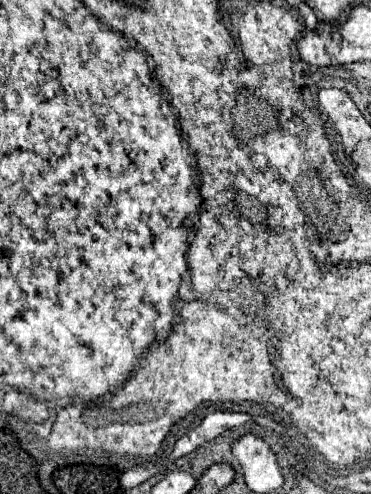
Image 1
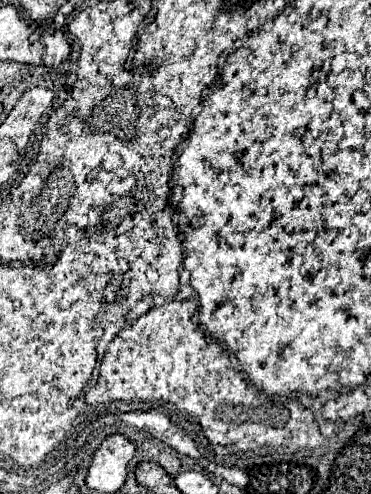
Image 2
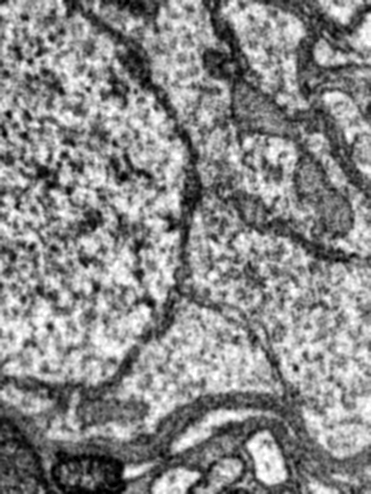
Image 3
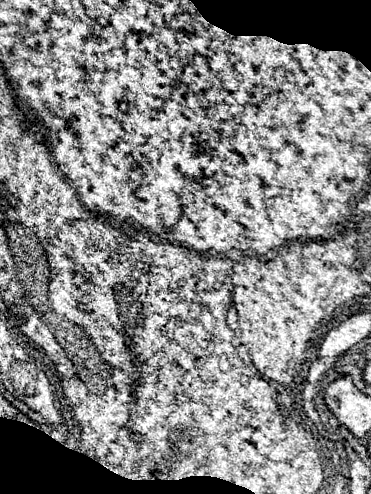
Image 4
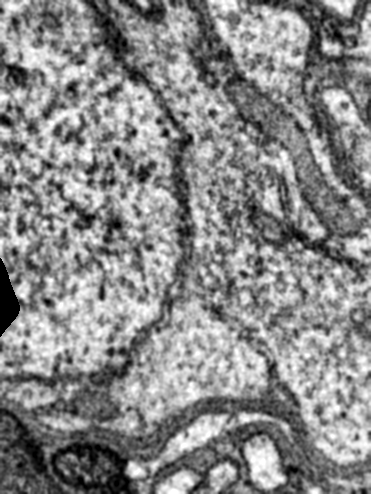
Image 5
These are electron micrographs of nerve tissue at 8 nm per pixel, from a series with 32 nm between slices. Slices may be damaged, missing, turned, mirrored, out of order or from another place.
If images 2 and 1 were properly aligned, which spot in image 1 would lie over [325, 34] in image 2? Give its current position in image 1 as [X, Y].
[45, 34]

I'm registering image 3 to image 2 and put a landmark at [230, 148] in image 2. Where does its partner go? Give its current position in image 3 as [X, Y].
[138, 151]

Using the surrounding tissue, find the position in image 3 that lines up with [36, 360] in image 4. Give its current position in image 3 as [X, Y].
[348, 153]

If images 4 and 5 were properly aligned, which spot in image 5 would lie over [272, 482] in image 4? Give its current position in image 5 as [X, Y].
[360, 419]

